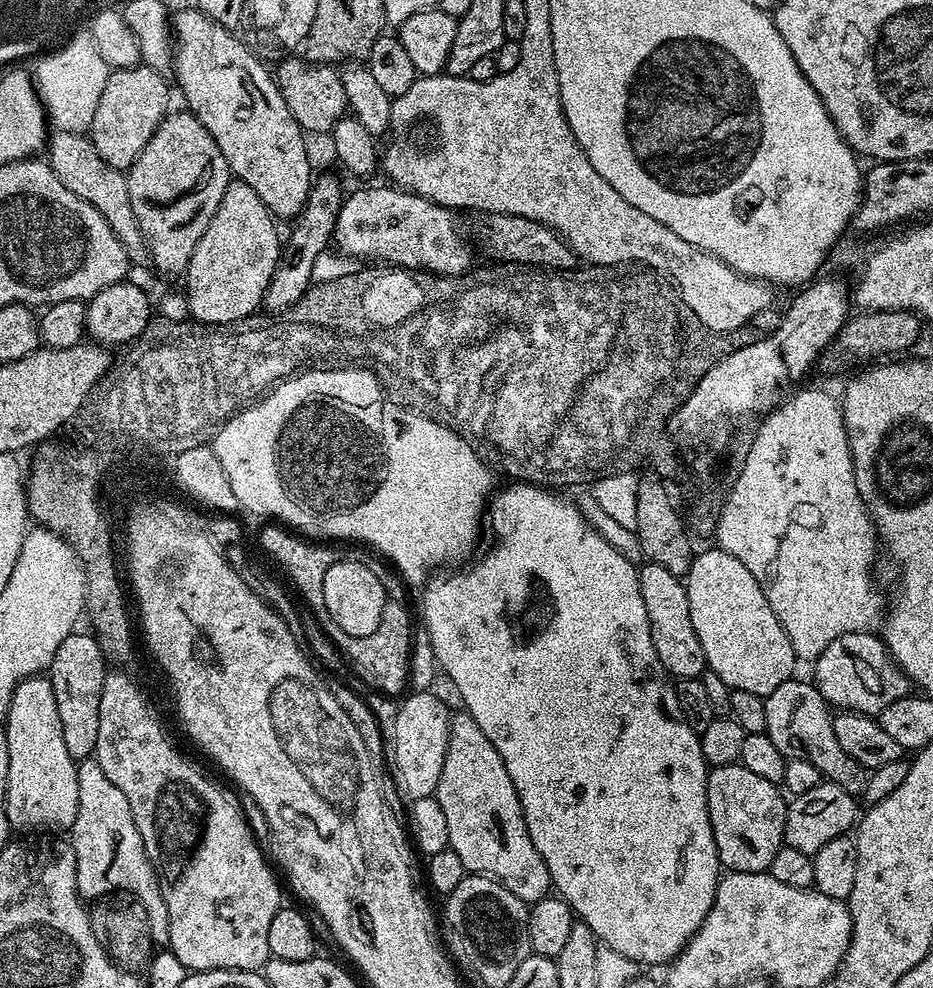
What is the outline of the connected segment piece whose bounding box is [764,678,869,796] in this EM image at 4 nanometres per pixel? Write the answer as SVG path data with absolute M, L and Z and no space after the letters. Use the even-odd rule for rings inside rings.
M799 678L787 680L765 697L764 705L767 728L765 735L786 760L808 761L818 767L827 781L836 783L840 789L853 796L863 793L869 777L867 769L846 754L834 738L830 706L822 698L815 683L804 682Z

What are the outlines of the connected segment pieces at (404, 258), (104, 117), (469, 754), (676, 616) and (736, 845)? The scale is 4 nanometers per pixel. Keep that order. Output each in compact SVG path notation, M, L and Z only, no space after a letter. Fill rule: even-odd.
M396 186L388 187L392 188L360 188L357 192L349 191L345 195L336 223L335 247L340 247L348 256L385 260L388 266L415 268L432 272L436 276L462 276L473 267L472 248L452 217L455 216L453 209L443 208L425 196L417 196L415 192L401 190Z
M145 66L109 71L106 86L102 86L102 98L98 98L98 110L94 110L90 139L94 150L98 150L110 166L121 170L131 168L146 142L150 142L164 117L169 115L166 81L164 74Z
M457 712L448 725L446 762L442 762L442 778L434 793L450 829L448 847L462 858L469 873L491 876L525 904L537 904L549 895L552 879L526 830L518 790L514 790L498 750L482 734L482 726L469 712Z
M641 563L638 571L642 602L646 602L646 618L650 618L650 638L654 638L654 650L658 650L662 666L673 678L695 680L703 677L706 665L702 642L698 642L694 622L690 622L690 602L685 581L657 564Z
M739 762L712 768L708 774L708 813L721 865L730 872L766 872L784 844L786 796L777 785L746 770Z

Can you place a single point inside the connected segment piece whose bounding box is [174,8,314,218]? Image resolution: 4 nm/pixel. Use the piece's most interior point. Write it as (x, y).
(226, 87)

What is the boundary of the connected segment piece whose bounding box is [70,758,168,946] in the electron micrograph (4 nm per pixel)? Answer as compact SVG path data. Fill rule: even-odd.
M94 758L79 761L78 774L78 818L70 829L70 843L76 855L76 889L88 902L96 902L107 894L111 888L120 892L129 892L146 910L148 921L152 927L152 942L156 946L167 945L168 911L164 895L160 893L160 881L157 869L144 848L142 834L138 834L138 826L134 822L134 814L130 810L130 802L126 802L126 794L106 778L106 770Z

